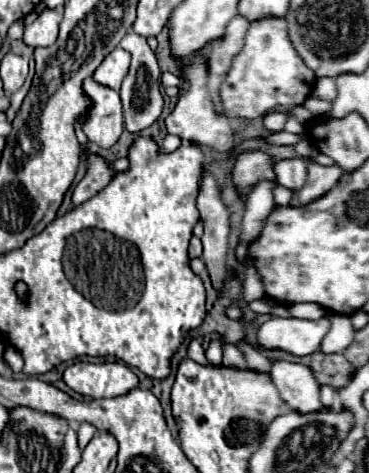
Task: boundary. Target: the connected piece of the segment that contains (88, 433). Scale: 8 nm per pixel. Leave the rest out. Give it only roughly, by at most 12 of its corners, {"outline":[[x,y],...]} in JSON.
{"outline":[[81,423],[79,447],[87,447],[87,443],[93,439],[95,429],[91,423]]}

